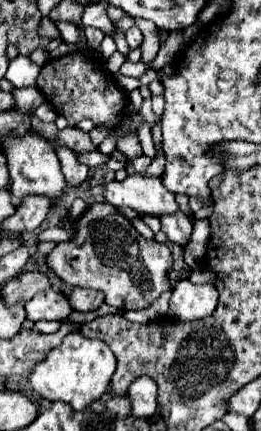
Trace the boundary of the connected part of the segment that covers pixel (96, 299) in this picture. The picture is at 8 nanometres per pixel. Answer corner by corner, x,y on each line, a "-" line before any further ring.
76,287
70,293
68,299
70,299
72,309
82,311
82,313
88,313
88,311
98,309
104,303
104,293
102,291
94,291
94,289
78,289

